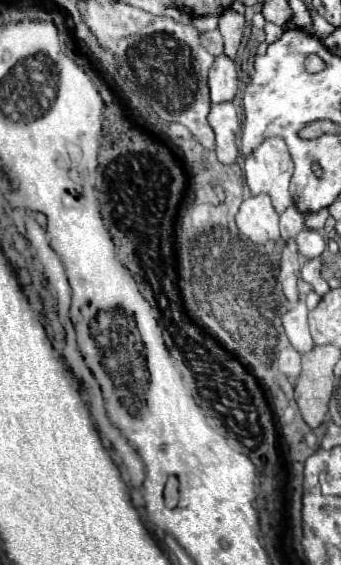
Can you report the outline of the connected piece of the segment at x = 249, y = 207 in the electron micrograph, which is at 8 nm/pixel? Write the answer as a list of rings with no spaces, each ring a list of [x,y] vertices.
[[[259,194],[259,196],[251,196],[247,200],[243,200],[241,208],[239,208],[239,214],[237,214],[237,228],[255,244],[267,244],[269,240],[277,242],[281,238],[279,234],[279,214],[275,212],[269,196],[265,194]]]

